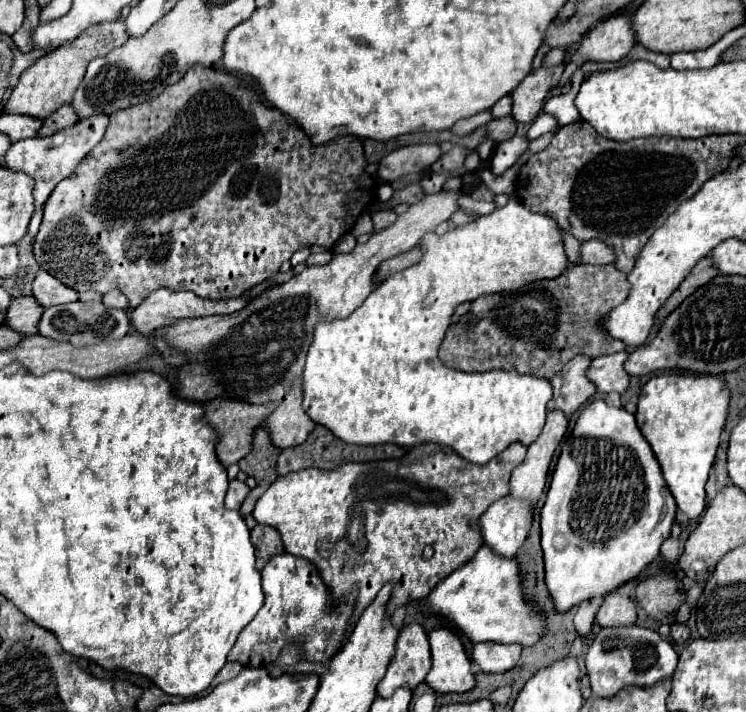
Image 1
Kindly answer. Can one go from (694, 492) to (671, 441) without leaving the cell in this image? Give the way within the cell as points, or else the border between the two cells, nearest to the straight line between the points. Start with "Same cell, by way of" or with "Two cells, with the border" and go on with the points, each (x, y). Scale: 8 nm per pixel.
Same cell, by way of (686, 473)

